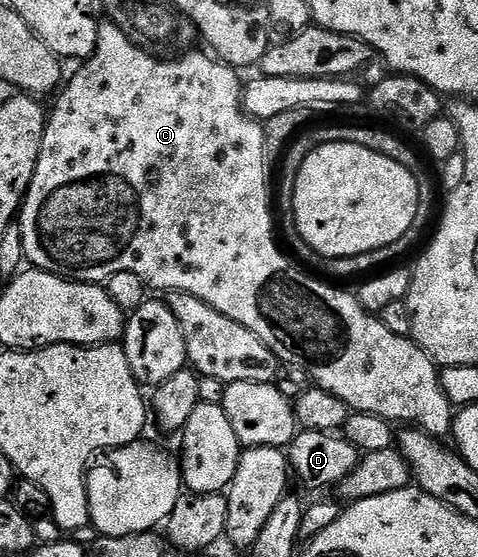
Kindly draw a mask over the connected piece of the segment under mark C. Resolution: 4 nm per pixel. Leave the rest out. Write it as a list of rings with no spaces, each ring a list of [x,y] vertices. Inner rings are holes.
[[[106,20],[99,25],[93,56],[85,59],[79,65],[82,67],[71,78],[69,75],[68,81],[57,95],[58,103],[55,104],[54,110],[52,106],[46,120],[44,140],[40,144],[40,156],[36,160],[36,172],[26,189],[26,197],[22,199],[20,211],[26,262],[31,267],[47,270],[49,274],[69,278],[71,282],[102,284],[106,279],[116,276],[116,272],[136,272],[136,276],[140,276],[140,280],[144,280],[147,287],[154,289],[155,286],[156,289],[162,290],[161,292],[188,292],[196,296],[196,300],[212,304],[216,312],[224,312],[228,320],[244,324],[248,332],[254,333],[278,357],[279,363],[286,365],[287,362],[288,365],[303,370],[314,381],[311,383],[317,389],[332,392],[332,396],[340,396],[340,400],[344,400],[344,404],[350,407],[351,411],[375,414],[386,418],[392,424],[406,422],[402,424],[423,430],[433,438],[445,439],[454,429],[456,410],[451,406],[448,396],[444,396],[439,367],[419,348],[413,337],[405,338],[396,336],[396,332],[388,332],[381,317],[364,309],[353,293],[345,294],[334,287],[337,285],[321,277],[313,278],[312,275],[305,274],[310,273],[305,269],[297,270],[293,266],[295,263],[282,255],[282,250],[274,239],[276,214],[272,209],[272,198],[270,202],[270,182],[266,179],[266,134],[262,131],[265,130],[263,123],[250,117],[242,109],[244,82],[243,79],[238,79],[239,71],[209,53],[194,53],[187,52],[177,58],[156,58],[152,54],[145,54],[139,46],[132,44],[132,40],[128,40],[128,36],[120,32],[115,22]]]

